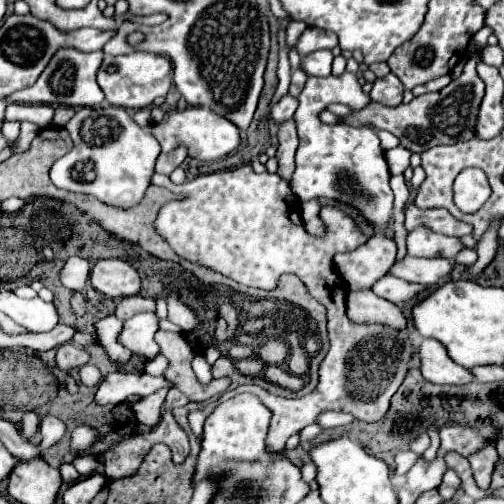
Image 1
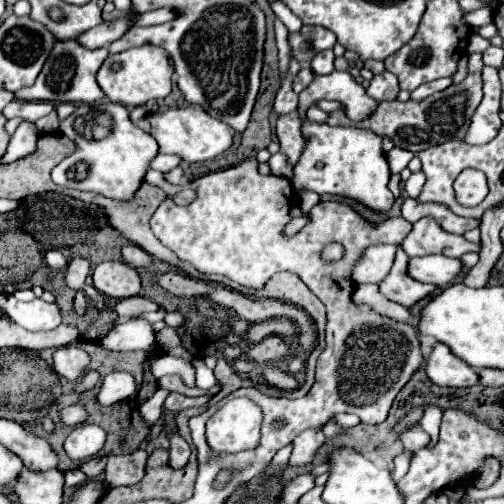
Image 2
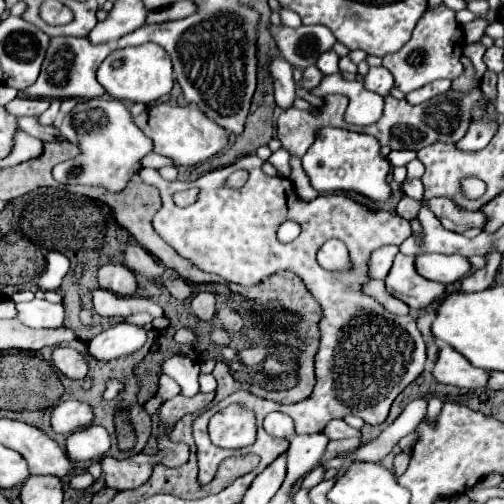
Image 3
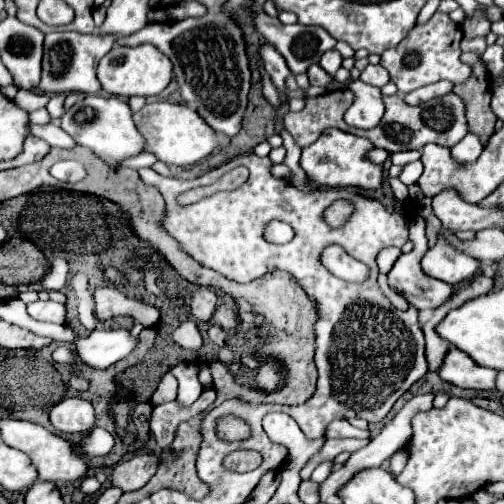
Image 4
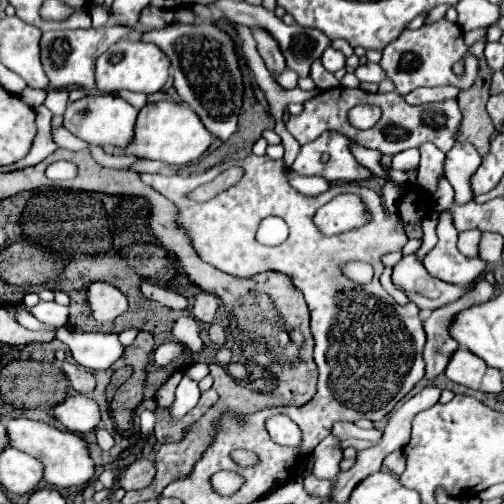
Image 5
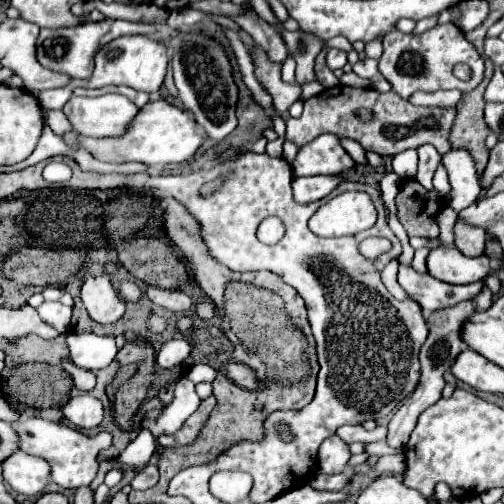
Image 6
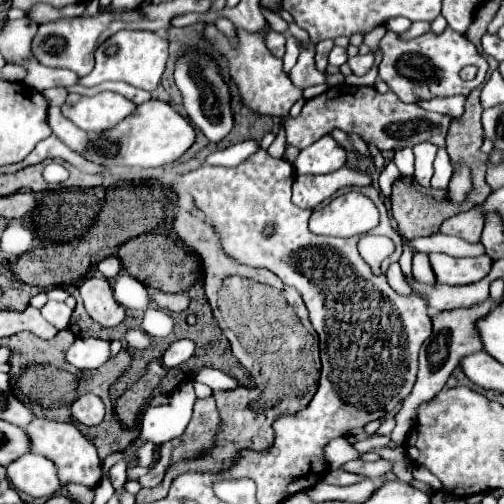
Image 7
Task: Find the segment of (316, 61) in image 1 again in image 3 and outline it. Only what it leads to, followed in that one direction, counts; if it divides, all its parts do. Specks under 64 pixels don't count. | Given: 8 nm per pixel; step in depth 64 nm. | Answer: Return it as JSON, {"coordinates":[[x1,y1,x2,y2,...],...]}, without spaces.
{"coordinates":[[334,50,324,52,324,54,318,58,316,68,320,68,322,74,334,74,334,72,338,72,338,56,336,56,336,52,334,52]]}

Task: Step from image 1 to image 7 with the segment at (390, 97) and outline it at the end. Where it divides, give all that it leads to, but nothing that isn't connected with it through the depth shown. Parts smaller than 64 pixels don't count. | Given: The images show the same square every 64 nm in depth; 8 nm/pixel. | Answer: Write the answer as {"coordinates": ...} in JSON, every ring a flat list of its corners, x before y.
{"coordinates":[[366,54,366,56,354,56,354,58,350,58,348,60,348,64,350,64,350,68,352,68,352,72,356,74,356,76,364,76,364,74,368,74,370,70,372,70,372,66,374,66,374,56,372,54]]}

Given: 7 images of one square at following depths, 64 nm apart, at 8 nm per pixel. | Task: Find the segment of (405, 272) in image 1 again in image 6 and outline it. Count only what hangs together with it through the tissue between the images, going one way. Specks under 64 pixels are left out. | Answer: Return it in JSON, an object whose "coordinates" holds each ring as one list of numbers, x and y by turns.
{"coordinates":[[444,206,442,212,438,214,438,240,440,246,434,248,428,254,426,266,428,272,448,284,470,284,470,282,478,282,484,280,490,272,488,266,488,256,478,256,478,258,468,258,464,254,458,252,458,248,454,246,454,224,458,220,458,212,452,210,450,206]]}

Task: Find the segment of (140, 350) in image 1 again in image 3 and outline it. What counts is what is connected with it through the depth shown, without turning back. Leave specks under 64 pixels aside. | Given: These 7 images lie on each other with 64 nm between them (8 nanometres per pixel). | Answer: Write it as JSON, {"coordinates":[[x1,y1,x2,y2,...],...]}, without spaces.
{"coordinates":[[122,322,104,330,88,342,88,352,98,360,112,360,140,350,148,340,148,330,136,324]]}

